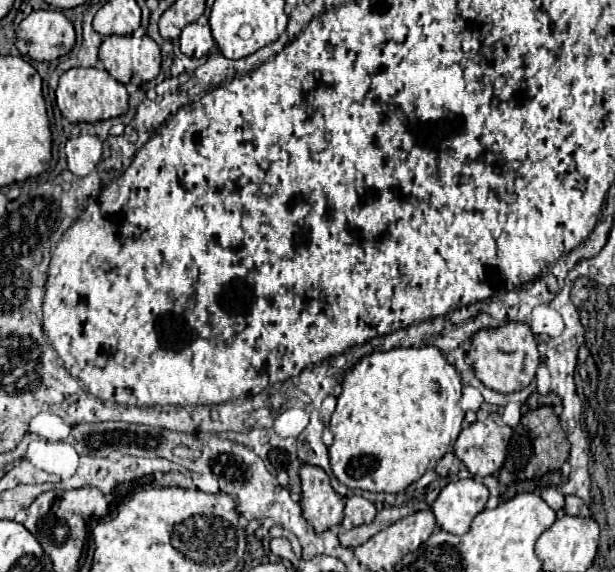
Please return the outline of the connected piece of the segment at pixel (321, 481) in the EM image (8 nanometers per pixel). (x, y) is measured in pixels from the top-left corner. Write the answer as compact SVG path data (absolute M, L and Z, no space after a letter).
M303 464L301 478L301 508L305 520L315 532L329 530L343 522L343 498L331 488L329 476L323 468Z

